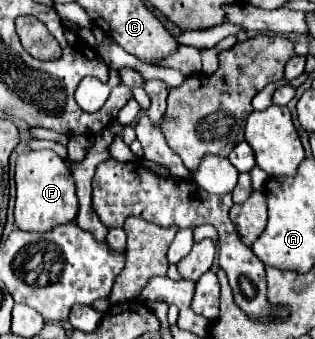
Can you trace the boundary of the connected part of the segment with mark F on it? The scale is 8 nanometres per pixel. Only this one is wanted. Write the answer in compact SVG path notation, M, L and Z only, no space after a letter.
M28 151L16 161L16 227L22 231L46 233L56 225L72 223L78 213L76 187L66 161L54 151Z

